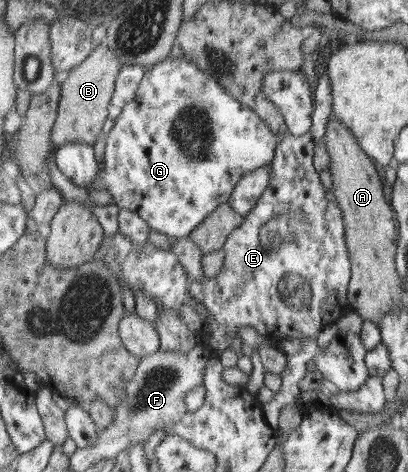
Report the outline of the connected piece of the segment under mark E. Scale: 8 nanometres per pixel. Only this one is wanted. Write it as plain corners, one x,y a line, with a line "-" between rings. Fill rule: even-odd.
324,74
319,78
316,93
314,112
314,124
311,131
303,137
290,135
280,142
280,146
276,150
276,156
271,163
273,169
273,180
269,184
269,188
263,196
261,196
258,204
251,212
244,215
244,223
235,228
228,236
227,242
223,244
223,252
225,252
225,264
221,268
221,272
215,277
206,277
203,281
192,281
189,289
190,295
207,308
210,317
207,322
209,330
209,345
213,348
213,352
217,356
225,348
229,348
229,342
225,336
229,332
235,334
239,332
239,326
251,326
257,334
263,336
271,336
277,340
286,338
286,336
295,336
300,340
314,336
317,338
321,334
321,330
329,324
335,323
343,314
350,309
350,280
352,279
353,264
349,256
348,244
346,241
346,218
343,209
339,207
335,200
332,190
327,190
319,178
319,172
315,172
313,166
313,158
315,158
315,146
325,139
327,135
327,122
333,112
333,87
329,75
-
287,210
287,228
261,228
265,222
269,222
273,216
283,214
-
287,260
295,272
293,274
301,274
301,278
307,278
307,282
313,288
313,298
311,298
311,306
303,308
297,318
295,312
291,314
291,308
285,306
285,302
281,300
281,290
279,284
283,280
283,276
287,276

